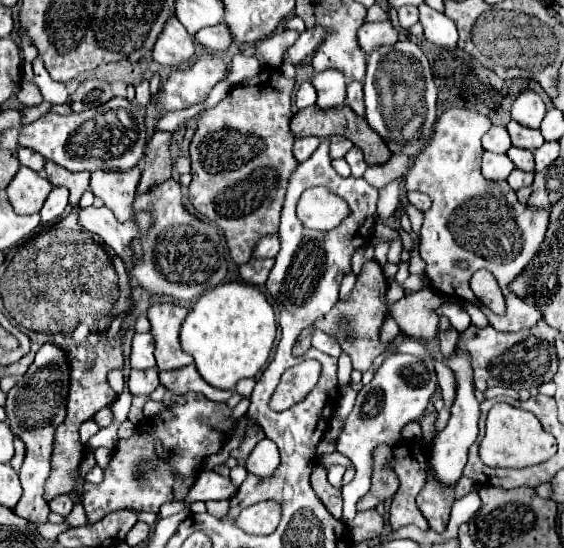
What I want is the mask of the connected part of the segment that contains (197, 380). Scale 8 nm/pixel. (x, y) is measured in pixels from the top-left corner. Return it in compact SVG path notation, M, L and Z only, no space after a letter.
M193 364L177 368L177 370L159 370L159 380L167 390L171 390L175 394L199 392L199 394L205 394L209 400L217 400L217 402L227 402L233 394L233 392L219 390L219 388L213 388L207 382L203 382L201 374L197 372L197 368Z

